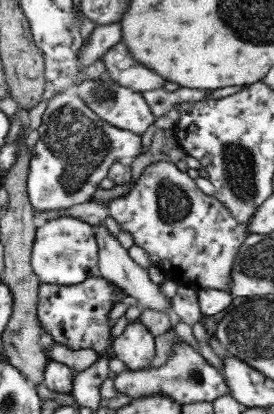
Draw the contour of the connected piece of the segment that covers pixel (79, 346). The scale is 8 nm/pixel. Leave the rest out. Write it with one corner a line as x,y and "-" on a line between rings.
104,277
86,279
78,285
56,285
41,283
39,289
38,317
40,325
56,342
74,350
94,349
98,357
110,354
110,361
114,356
111,350
113,341
110,337
108,315
118,301
126,302
130,298
127,293
116,284

